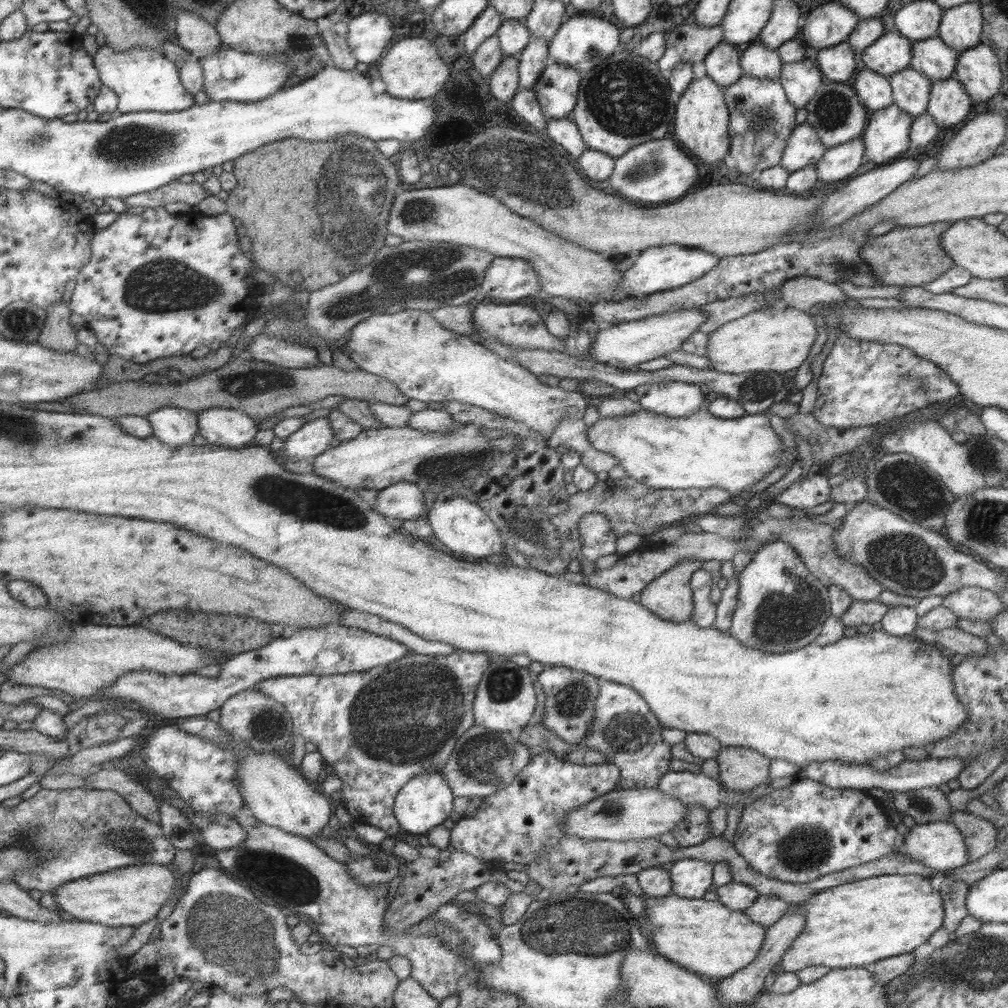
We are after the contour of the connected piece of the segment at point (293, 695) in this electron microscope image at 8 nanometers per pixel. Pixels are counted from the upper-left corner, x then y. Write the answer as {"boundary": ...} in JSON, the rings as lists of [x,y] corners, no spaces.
{"boundary":[[[454,651],[448,656],[431,657],[423,654],[414,654],[408,652],[405,656],[401,656],[399,660],[387,664],[387,666],[373,666],[369,670],[364,671],[351,671],[343,674],[332,674],[325,676],[317,676],[316,674],[302,674],[297,676],[268,676],[259,682],[256,682],[251,687],[253,690],[258,690],[280,702],[285,708],[292,724],[292,733],[301,735],[305,742],[312,742],[320,752],[322,759],[331,773],[335,774],[339,780],[341,780],[341,806],[347,810],[349,816],[352,818],[352,822],[365,823],[371,826],[376,826],[385,832],[387,835],[394,835],[400,826],[397,819],[392,816],[392,805],[394,804],[395,797],[399,792],[399,789],[409,779],[423,774],[424,772],[441,772],[443,765],[446,763],[450,752],[453,750],[455,741],[458,736],[461,736],[463,732],[466,732],[471,726],[474,726],[472,702],[474,699],[474,692],[482,672],[489,666],[490,661],[488,659],[489,654],[466,652],[466,651]]]}

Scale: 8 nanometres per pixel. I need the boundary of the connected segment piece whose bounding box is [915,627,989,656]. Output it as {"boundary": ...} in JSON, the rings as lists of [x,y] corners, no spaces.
{"boundary":[[[954,627],[941,631],[916,629],[915,635],[921,642],[937,643],[943,649],[949,649],[951,653],[963,656],[985,656],[987,654],[987,648],[989,648],[983,637],[969,635]]]}

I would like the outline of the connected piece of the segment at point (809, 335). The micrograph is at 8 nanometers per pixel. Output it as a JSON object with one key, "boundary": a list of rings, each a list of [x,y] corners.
{"boundary":[[[789,305],[783,310],[777,307],[754,310],[718,326],[708,334],[705,344],[708,368],[725,374],[771,371],[778,377],[787,370],[797,369],[805,360],[815,335],[815,325],[807,310]]]}

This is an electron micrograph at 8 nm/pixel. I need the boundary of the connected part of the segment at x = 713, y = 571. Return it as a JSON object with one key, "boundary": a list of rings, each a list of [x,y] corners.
{"boundary":[[[689,559],[682,560],[669,567],[669,570],[662,572],[657,578],[651,580],[649,585],[643,588],[643,591],[639,594],[639,604],[644,608],[647,608],[652,614],[655,614],[657,618],[661,620],[669,620],[669,622],[685,622],[685,620],[691,619],[691,610],[693,610],[693,599],[691,599],[691,586],[689,582],[691,575],[697,569],[703,569],[712,576],[711,590],[709,594],[709,600],[713,604],[719,601],[721,597],[721,590],[717,587],[716,583],[720,578],[720,566],[721,563],[718,560],[697,560]]]}

